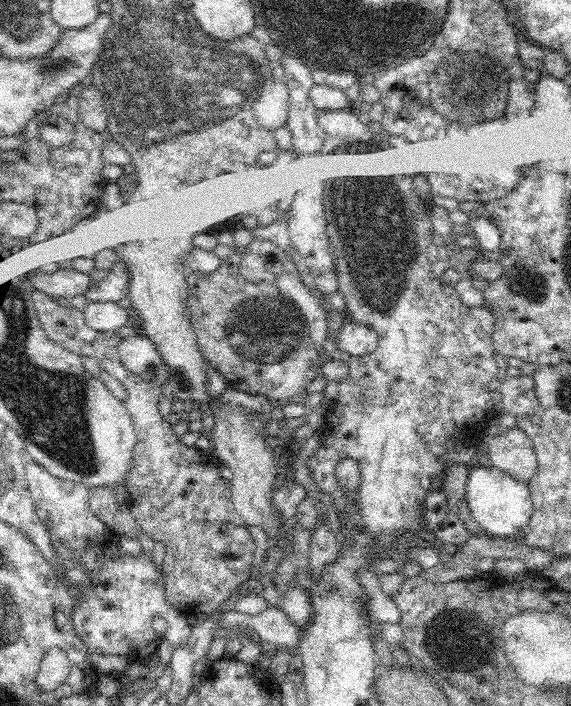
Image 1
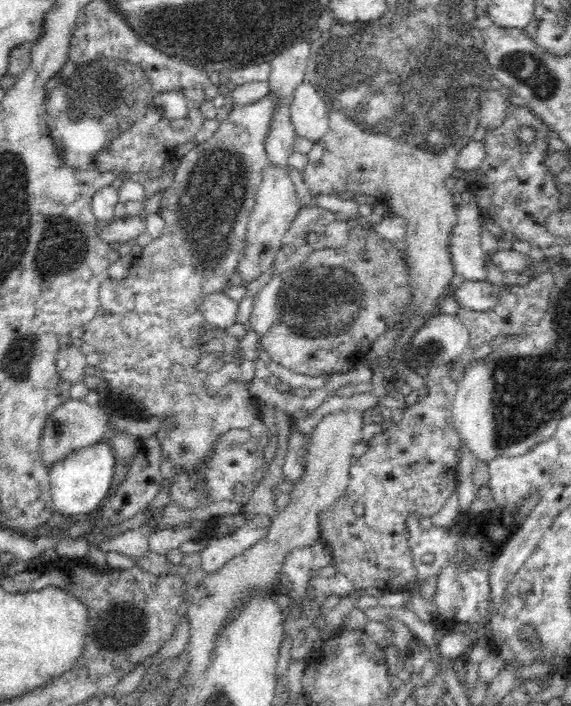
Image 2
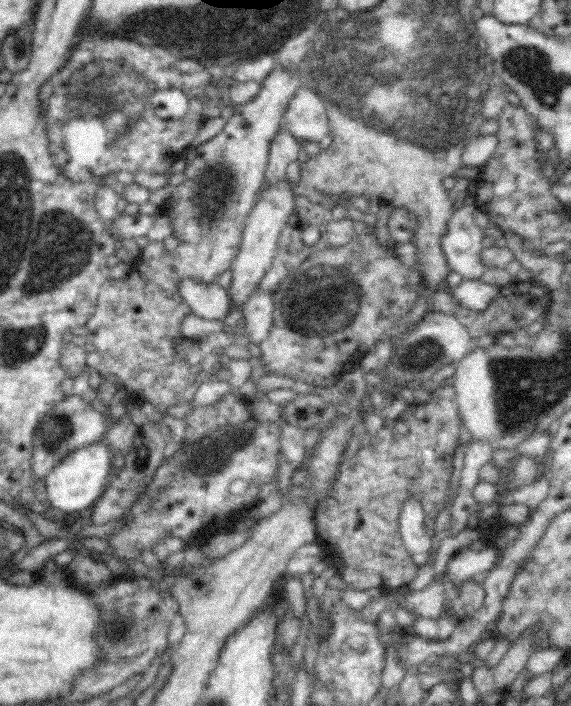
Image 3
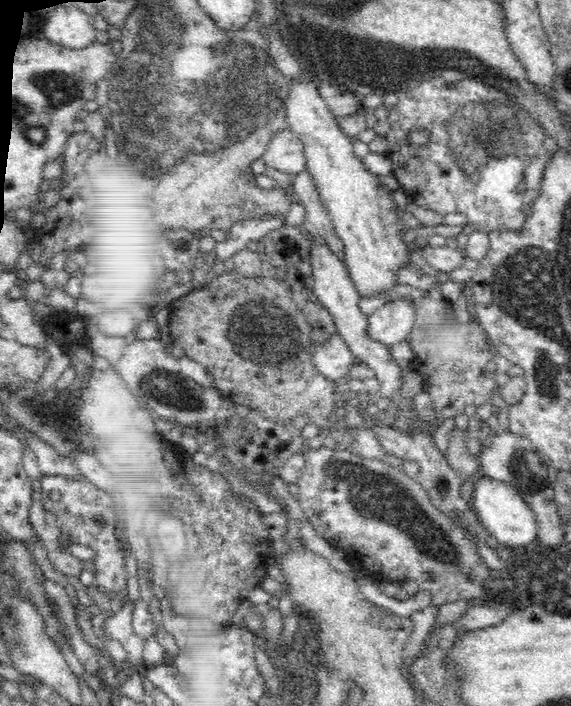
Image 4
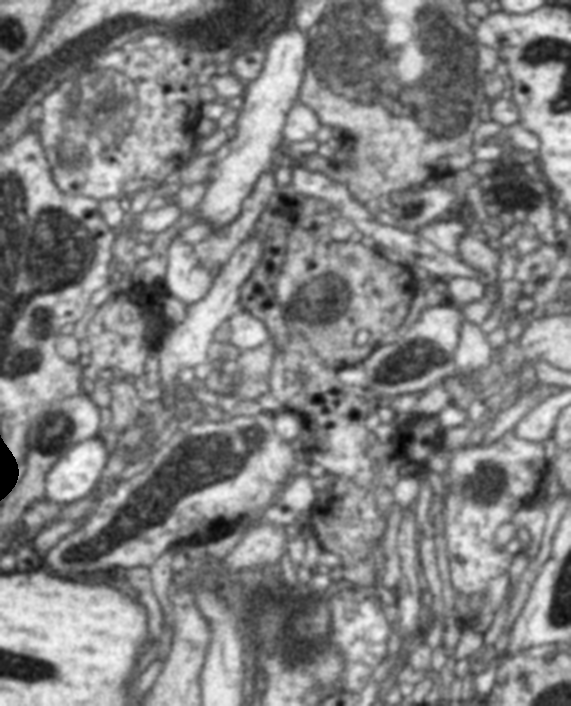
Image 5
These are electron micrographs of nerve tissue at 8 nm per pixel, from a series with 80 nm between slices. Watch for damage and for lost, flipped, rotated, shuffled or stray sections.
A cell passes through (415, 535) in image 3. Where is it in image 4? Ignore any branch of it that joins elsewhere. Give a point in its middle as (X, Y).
(170, 530)

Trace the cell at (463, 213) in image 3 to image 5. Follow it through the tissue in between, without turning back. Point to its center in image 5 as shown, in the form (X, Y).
(444, 234)

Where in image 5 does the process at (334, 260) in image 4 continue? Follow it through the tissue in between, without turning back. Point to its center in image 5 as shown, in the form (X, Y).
(187, 346)

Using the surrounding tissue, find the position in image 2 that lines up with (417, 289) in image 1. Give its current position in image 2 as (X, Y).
(168, 265)

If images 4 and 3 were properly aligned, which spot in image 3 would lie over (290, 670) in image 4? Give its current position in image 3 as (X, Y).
(289, 637)

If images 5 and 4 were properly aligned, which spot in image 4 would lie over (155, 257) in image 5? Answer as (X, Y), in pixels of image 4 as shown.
(431, 293)

